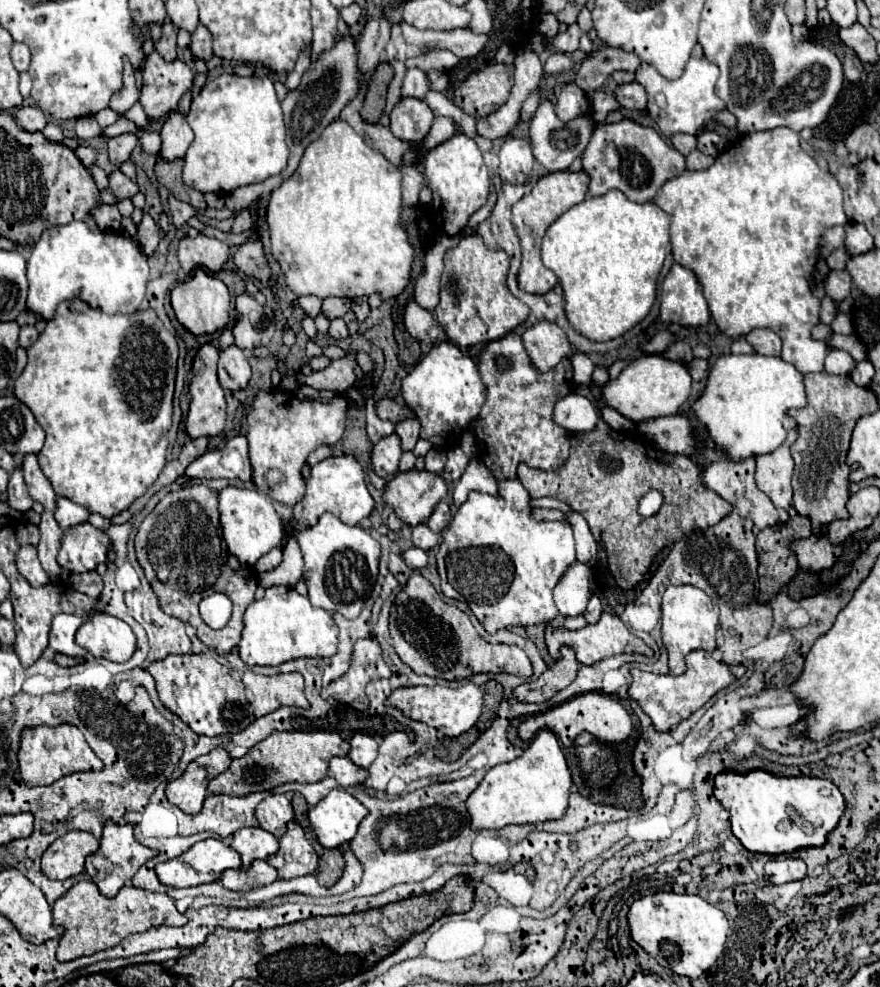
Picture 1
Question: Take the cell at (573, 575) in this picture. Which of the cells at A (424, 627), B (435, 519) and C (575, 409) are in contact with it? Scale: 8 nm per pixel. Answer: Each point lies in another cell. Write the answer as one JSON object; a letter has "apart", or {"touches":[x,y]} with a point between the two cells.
{"A":"apart","B":"apart","C":"apart"}

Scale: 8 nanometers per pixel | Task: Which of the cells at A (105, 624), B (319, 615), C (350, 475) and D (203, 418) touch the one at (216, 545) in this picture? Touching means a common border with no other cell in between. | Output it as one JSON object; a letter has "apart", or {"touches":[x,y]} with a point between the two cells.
{"A":"apart","B":{"touches":[243,624]},"C":"apart","D":"apart"}

